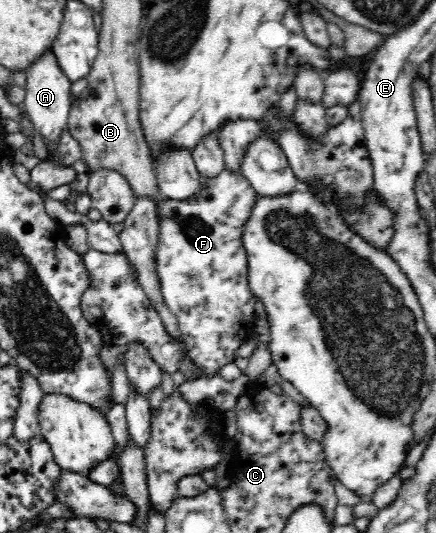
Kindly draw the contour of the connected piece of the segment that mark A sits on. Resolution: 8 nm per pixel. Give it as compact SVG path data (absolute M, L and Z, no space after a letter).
M47 50L43 56L34 60L28 66L26 75L24 108L29 115L29 121L33 125L34 132L41 136L45 146L47 146L47 154L44 160L52 164L53 168L65 168L65 163L60 160L60 156L56 156L59 154L56 147L59 144L59 136L63 134L63 130L67 129L68 114L73 102L70 89L72 82L58 65L52 50Z

